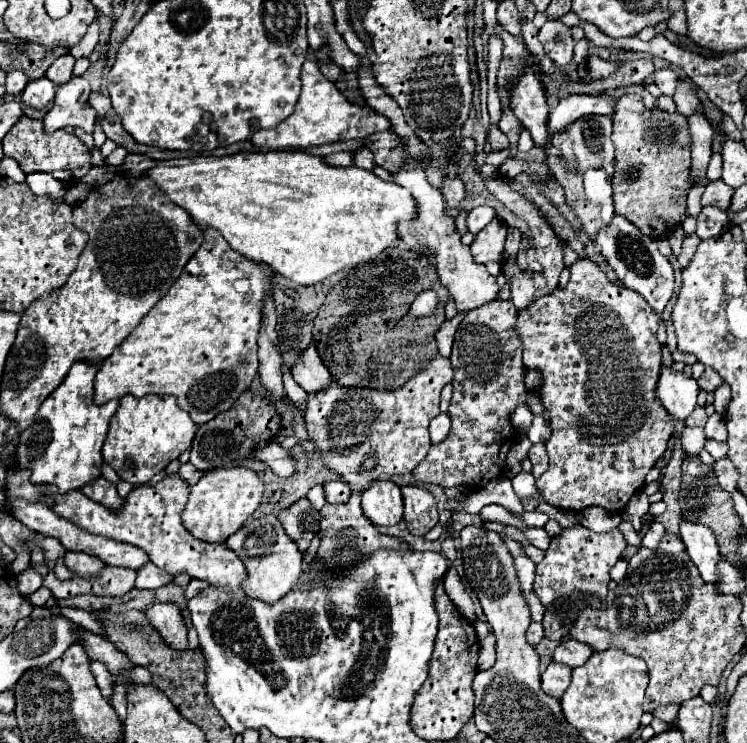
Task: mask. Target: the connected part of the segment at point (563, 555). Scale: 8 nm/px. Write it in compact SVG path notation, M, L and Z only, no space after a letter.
M584 526L564 528L562 536L552 538L550 548L546 550L544 560L536 566L536 580L534 580L534 592L540 598L540 602L550 608L560 596L580 590L600 596L600 600L608 594L608 582L610 582L610 568L620 560L622 550L626 548L626 540L620 534L618 528L596 534Z

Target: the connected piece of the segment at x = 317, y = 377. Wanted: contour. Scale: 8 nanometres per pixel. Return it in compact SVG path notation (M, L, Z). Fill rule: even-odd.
M310 342L310 346L302 352L298 362L292 366L292 376L308 394L318 392L320 388L326 388L332 382L332 376L324 366L324 362L320 360L314 342Z

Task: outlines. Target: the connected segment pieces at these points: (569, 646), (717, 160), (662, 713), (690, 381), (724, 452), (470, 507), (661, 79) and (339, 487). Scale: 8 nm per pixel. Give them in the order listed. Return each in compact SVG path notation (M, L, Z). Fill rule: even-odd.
M564 640L556 650L554 650L554 662L562 662L568 664L570 668L582 666L588 658L592 656L592 650L588 648L588 644L580 644L576 640Z
M714 154L714 156L712 156L712 162L710 162L710 166L708 166L708 178L710 178L710 180L722 178L722 156L720 156L720 154Z
M668 704L668 706L660 706L660 708L656 708L654 712L652 712L652 716L654 718L664 718L668 724L672 724L672 720L674 720L674 716L678 714L678 708L680 706L676 706L676 704Z
M662 366L656 396L676 420L686 420L692 414L696 408L698 390L700 388L694 378L686 378L682 372L672 370L670 366Z
M706 440L706 450L716 458L726 458L728 456L728 444L726 442L714 442L714 440Z
M498 476L492 482L488 482L468 502L448 500L450 510L462 510L462 512L472 512L472 514L478 514L488 504L502 504L508 510L516 512L516 514L520 514L524 510L522 504L520 504L520 498L514 494L512 484L510 484L510 480L506 476Z
M670 68L658 70L654 78L656 78L656 86L662 90L662 94L666 94L666 96L674 94L674 88L678 84L678 76L676 76L674 70L670 70Z
M326 482L326 500L330 504L346 504L350 500L352 488L346 482Z

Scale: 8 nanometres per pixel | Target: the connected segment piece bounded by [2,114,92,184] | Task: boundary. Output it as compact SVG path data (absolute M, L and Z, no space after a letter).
M22 114L20 120L10 128L10 132L2 140L2 146L4 146L4 154L14 158L20 164L20 168L24 170L24 174L40 170L40 172L48 172L50 176L54 176L60 182L74 184L82 176L86 176L86 172L92 168L88 148L74 134L70 134L66 130L56 130L52 134L46 134L44 122L28 118L26 114Z

